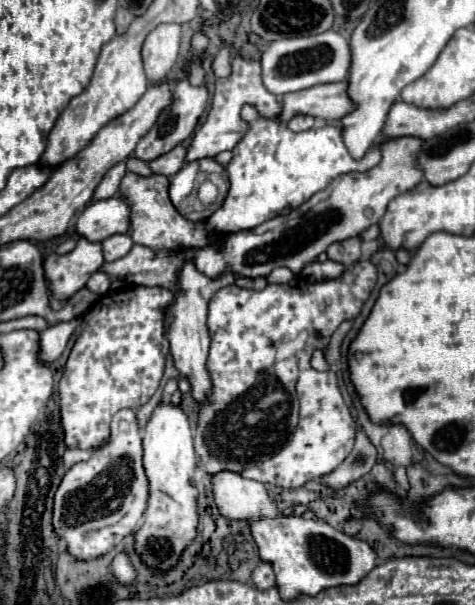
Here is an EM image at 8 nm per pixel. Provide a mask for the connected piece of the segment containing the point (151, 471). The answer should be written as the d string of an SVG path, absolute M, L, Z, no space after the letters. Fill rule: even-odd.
M161 402L153 410L153 414L143 430L143 450L145 450L143 464L145 464L145 472L149 478L149 506L147 506L143 526L135 532L135 550L143 556L143 562L147 566L151 566L155 570L169 570L177 564L181 552L193 540L195 528L197 528L197 490L193 488L193 482L191 482L191 476L197 468L197 458L195 458L195 450L193 450L189 418L181 410L181 406L175 406L171 402Z

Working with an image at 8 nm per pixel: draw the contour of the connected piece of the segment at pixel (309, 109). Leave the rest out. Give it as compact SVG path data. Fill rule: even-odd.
M343 80L285 94L279 120L289 122L295 114L309 114L323 122L339 122L353 110L355 102L347 94L347 80Z

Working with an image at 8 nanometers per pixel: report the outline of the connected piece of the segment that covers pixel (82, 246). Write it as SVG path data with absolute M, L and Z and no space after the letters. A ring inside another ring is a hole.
M79 238L73 252L65 256L51 254L45 260L45 276L51 280L55 298L67 300L73 292L85 286L89 276L103 264L101 242Z

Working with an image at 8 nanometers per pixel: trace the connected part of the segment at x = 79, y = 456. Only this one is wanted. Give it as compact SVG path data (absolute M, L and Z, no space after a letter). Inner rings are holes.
M69 448L69 450L63 454L63 464L65 464L65 468L71 468L73 464L77 464L77 462L81 462L81 460L91 458L91 456L95 454L95 450L99 450L99 448L89 448L89 450Z

